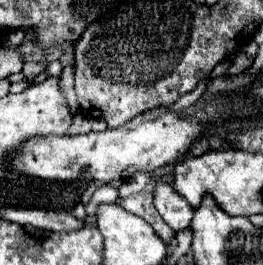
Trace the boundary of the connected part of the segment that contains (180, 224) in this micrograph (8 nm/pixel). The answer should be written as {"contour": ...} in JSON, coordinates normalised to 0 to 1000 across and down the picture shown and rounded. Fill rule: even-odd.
{"contour":[[[601,691],[593,721],[586,721],[586,774],[593,774],[601,804],[616,811],[616,826],[662,872],[707,864],[738,819],[738,796],[715,789],[715,766],[684,736],[669,736],[669,721],[654,713],[646,691]]]}

